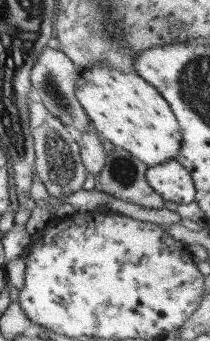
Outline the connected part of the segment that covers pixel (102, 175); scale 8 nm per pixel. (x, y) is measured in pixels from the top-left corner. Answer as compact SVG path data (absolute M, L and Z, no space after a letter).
M115 147L105 153L104 166L94 176L94 189L139 207L161 209L164 199L147 185L147 168L129 152Z

